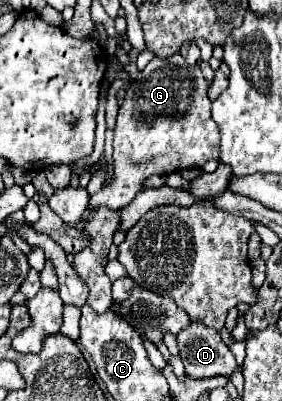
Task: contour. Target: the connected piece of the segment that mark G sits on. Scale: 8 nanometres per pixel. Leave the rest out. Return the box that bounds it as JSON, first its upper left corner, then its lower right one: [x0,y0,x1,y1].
[84,53,220,217]

